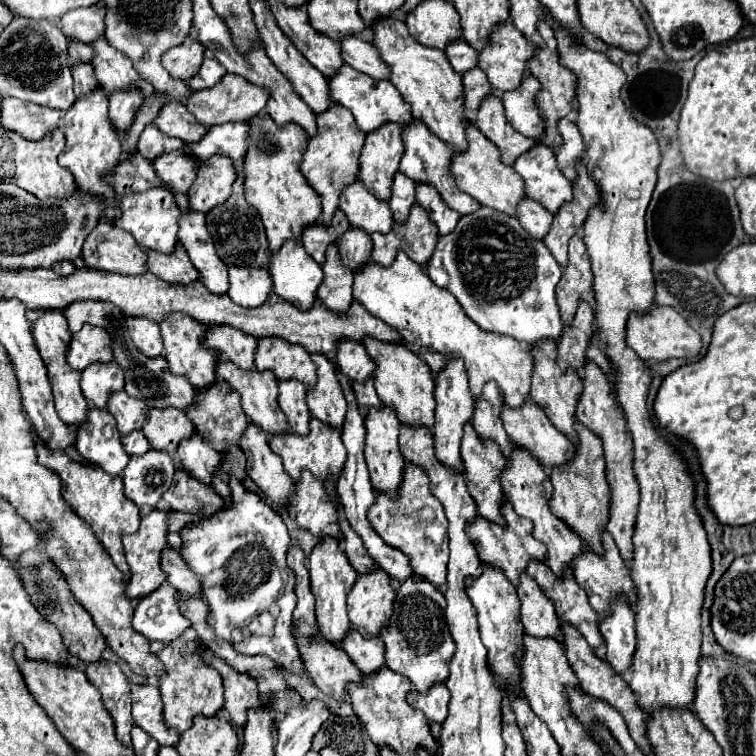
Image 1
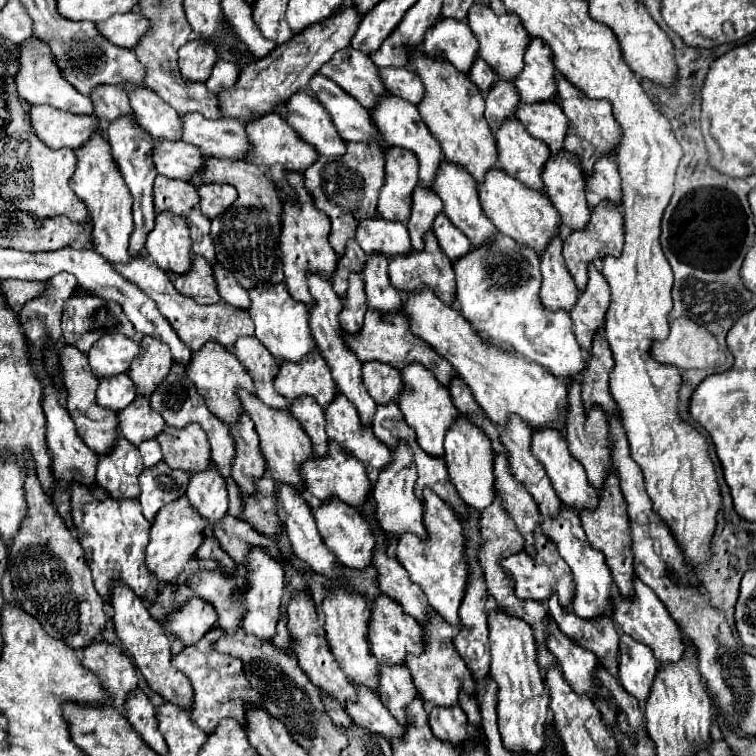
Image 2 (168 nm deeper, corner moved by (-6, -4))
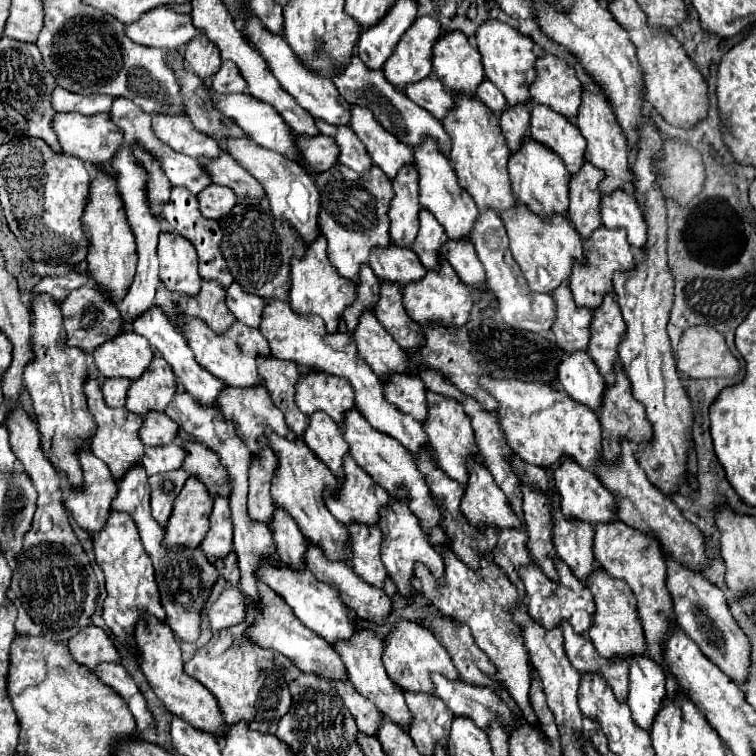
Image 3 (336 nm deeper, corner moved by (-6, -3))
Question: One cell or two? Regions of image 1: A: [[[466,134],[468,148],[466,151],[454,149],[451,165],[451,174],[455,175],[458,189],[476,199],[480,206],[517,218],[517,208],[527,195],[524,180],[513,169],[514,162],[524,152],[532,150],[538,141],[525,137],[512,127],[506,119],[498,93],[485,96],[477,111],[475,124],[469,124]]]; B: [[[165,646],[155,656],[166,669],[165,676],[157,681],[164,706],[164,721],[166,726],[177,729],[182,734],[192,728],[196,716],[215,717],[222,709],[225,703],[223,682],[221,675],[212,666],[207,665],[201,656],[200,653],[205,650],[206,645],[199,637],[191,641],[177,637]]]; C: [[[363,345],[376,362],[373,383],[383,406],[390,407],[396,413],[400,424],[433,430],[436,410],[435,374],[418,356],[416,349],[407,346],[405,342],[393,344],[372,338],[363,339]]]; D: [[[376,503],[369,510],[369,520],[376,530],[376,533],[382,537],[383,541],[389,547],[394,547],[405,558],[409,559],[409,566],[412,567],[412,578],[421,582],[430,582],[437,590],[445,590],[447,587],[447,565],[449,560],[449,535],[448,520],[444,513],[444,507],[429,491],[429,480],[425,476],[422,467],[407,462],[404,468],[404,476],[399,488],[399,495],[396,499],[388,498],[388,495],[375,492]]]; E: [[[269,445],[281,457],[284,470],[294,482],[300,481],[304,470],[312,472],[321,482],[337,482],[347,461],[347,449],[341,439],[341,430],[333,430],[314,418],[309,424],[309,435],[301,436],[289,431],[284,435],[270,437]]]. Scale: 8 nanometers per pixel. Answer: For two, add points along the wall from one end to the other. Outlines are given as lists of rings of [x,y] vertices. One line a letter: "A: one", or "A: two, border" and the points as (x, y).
A: two, border (475, 124), (495, 146), (499, 152), (500, 160), (505, 165), (512, 166)
B: one
C: one
D: one
E: one

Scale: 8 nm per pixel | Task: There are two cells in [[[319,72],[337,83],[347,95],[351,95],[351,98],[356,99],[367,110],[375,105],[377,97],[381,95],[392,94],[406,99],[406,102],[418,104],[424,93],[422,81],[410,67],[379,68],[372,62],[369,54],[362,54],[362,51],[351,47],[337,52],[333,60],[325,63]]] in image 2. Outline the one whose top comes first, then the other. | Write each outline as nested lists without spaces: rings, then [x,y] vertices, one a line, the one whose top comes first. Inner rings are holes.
[[[351,47],[337,52],[319,72],[337,83],[367,110],[375,105],[377,97],[389,94],[380,80],[379,67],[375,66],[369,54],[362,54]]]
[[[381,67],[379,77],[389,94],[402,97],[406,102],[414,104],[422,100],[423,83],[410,67]]]

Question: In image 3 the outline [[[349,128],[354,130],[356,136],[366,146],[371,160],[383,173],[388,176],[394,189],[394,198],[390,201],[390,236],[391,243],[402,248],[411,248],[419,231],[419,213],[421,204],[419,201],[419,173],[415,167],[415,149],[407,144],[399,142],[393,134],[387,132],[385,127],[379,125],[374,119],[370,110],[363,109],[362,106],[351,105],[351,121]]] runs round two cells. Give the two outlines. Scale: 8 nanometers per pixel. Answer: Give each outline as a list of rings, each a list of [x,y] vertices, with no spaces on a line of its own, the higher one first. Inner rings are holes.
[[[351,105],[349,128],[354,130],[363,146],[366,146],[371,160],[382,169],[390,181],[394,180],[403,166],[415,165],[415,149],[399,142],[398,138],[387,132],[385,127],[374,119],[370,110]]]
[[[415,165],[403,166],[391,180],[394,198],[390,201],[391,243],[411,248],[419,231],[419,173]]]

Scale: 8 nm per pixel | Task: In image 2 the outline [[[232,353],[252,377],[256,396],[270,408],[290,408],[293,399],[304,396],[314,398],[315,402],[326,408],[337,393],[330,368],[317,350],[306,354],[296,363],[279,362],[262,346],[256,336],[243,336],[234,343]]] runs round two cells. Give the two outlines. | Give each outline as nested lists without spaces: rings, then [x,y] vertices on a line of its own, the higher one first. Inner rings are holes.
[[[256,336],[237,339],[232,353],[252,377],[256,396],[270,408],[290,408],[292,401],[274,390],[273,380],[278,374],[279,361],[262,346]]]
[[[317,350],[296,363],[279,362],[273,384],[274,390],[290,401],[310,396],[323,408],[332,402],[337,393],[330,368]]]

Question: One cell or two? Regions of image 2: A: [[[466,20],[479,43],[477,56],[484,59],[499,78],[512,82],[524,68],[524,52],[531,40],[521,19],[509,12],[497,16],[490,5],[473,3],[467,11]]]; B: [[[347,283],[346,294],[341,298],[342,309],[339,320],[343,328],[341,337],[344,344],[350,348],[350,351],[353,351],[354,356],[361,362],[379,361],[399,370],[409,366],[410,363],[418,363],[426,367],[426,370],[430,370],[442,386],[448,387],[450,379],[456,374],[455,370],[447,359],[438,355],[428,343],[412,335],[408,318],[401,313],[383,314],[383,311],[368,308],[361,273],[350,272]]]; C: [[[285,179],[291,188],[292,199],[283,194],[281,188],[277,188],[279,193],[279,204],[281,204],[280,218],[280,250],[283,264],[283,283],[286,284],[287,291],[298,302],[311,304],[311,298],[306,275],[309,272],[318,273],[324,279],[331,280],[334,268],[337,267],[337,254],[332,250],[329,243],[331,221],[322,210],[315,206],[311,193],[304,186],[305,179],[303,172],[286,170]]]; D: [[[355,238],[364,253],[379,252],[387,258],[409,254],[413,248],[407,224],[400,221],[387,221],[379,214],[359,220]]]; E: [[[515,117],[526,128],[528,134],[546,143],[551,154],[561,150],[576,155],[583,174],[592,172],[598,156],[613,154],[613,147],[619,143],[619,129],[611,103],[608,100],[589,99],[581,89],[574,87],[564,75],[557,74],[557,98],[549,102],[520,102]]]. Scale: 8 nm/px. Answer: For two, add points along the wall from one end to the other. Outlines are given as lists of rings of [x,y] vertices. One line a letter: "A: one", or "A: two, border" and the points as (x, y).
A: one
B: two, border (369, 308), (364, 313), (362, 326), (356, 332), (342, 330)
C: one
D: one
E: two, border (556, 99), (568, 120), (561, 143), (562, 149)

